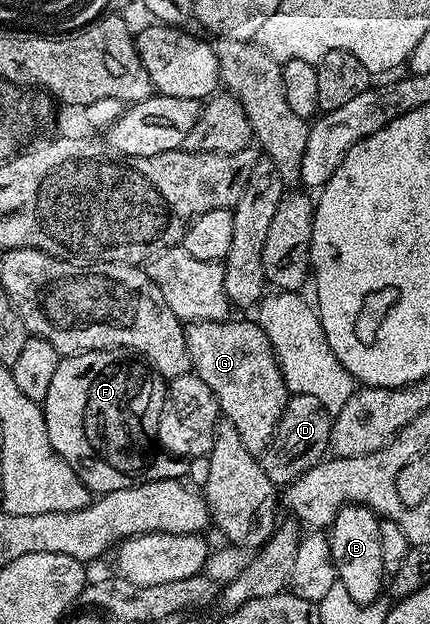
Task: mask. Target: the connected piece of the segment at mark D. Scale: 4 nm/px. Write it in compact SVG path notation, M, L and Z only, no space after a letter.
M312 394L291 395L287 399L274 437L270 439L270 445L260 453L264 474L268 474L275 486L291 484L323 460L330 446L331 423L332 414L324 410L324 405L317 398L312 398Z

